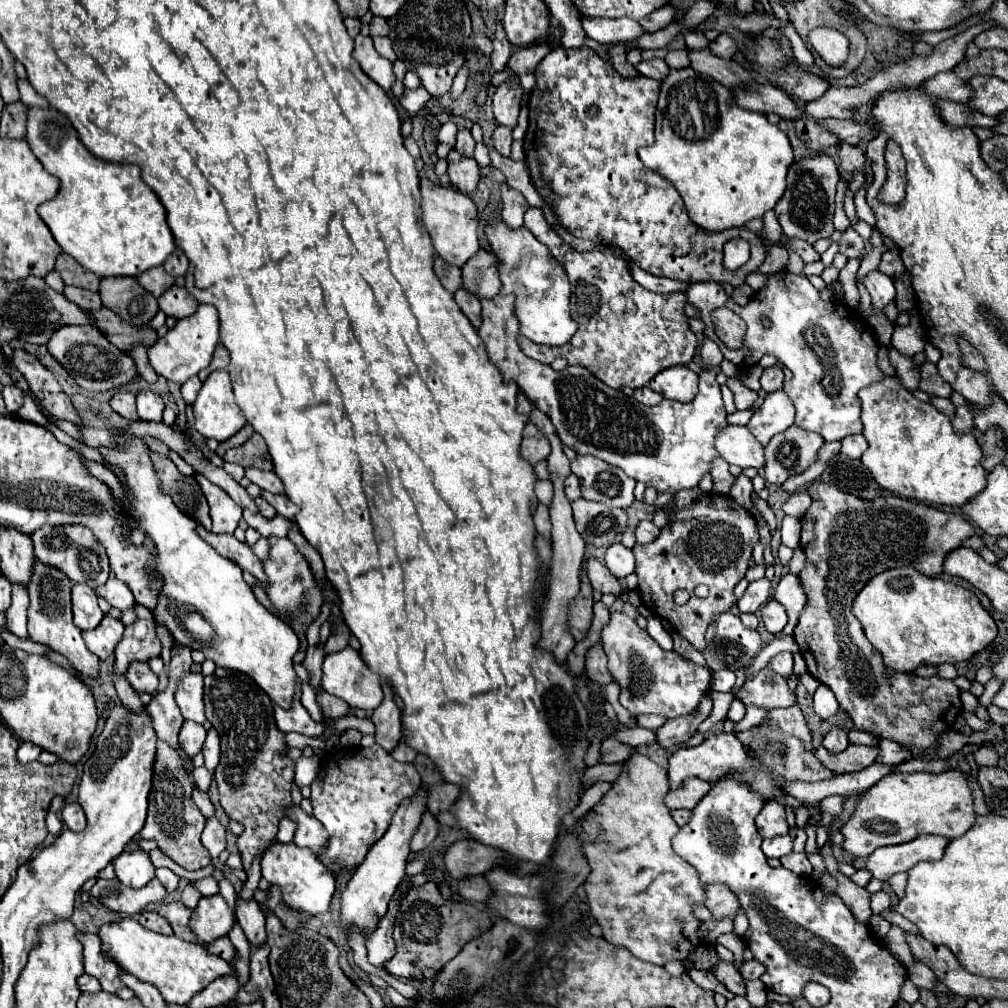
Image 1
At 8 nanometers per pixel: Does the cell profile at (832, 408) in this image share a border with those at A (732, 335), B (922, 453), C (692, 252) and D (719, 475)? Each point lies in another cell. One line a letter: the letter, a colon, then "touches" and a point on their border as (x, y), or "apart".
A: touches (714, 328)
B: touches (861, 403)
C: touches (706, 281)
D: apart

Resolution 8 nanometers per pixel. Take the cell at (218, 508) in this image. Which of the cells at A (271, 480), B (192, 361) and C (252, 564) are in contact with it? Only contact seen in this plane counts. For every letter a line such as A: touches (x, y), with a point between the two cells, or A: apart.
A: apart
B: apart
C: touches (221, 533)

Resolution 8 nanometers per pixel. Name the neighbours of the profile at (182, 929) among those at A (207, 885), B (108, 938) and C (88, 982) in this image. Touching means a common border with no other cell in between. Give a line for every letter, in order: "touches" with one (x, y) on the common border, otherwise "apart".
A: apart
B: touches (185, 939)
C: apart

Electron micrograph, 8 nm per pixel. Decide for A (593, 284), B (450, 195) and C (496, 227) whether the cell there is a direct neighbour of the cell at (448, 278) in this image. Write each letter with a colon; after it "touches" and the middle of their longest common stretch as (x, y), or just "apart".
A: apart
B: touches (448, 262)
C: apart

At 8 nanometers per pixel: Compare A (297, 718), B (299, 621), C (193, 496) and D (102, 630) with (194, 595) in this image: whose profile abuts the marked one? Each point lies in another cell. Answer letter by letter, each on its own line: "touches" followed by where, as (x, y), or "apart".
A: touches (293, 698)
B: touches (291, 627)
C: touches (167, 494)
D: apart

